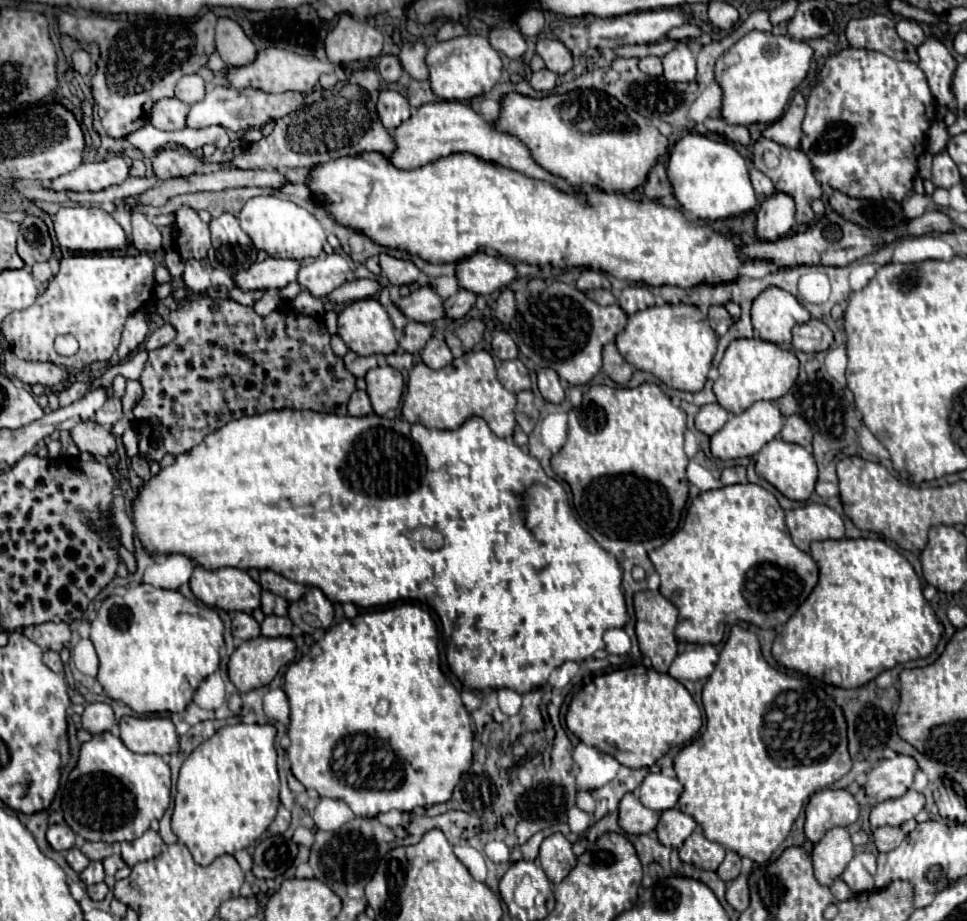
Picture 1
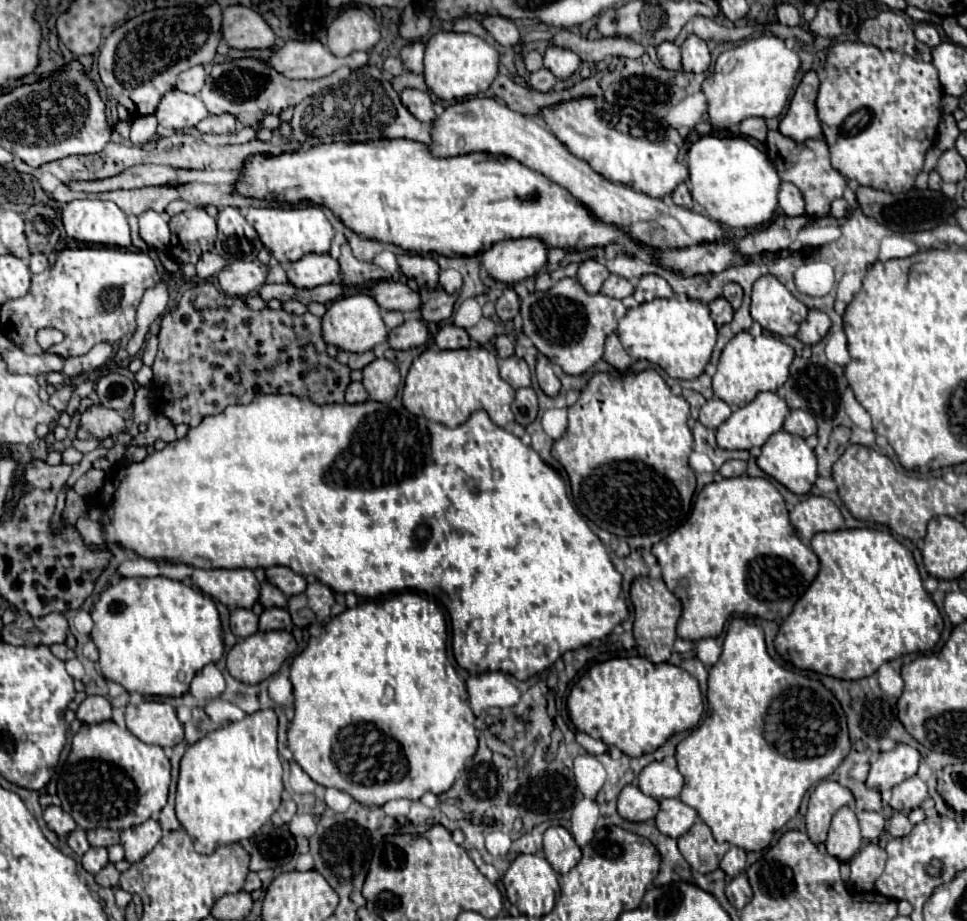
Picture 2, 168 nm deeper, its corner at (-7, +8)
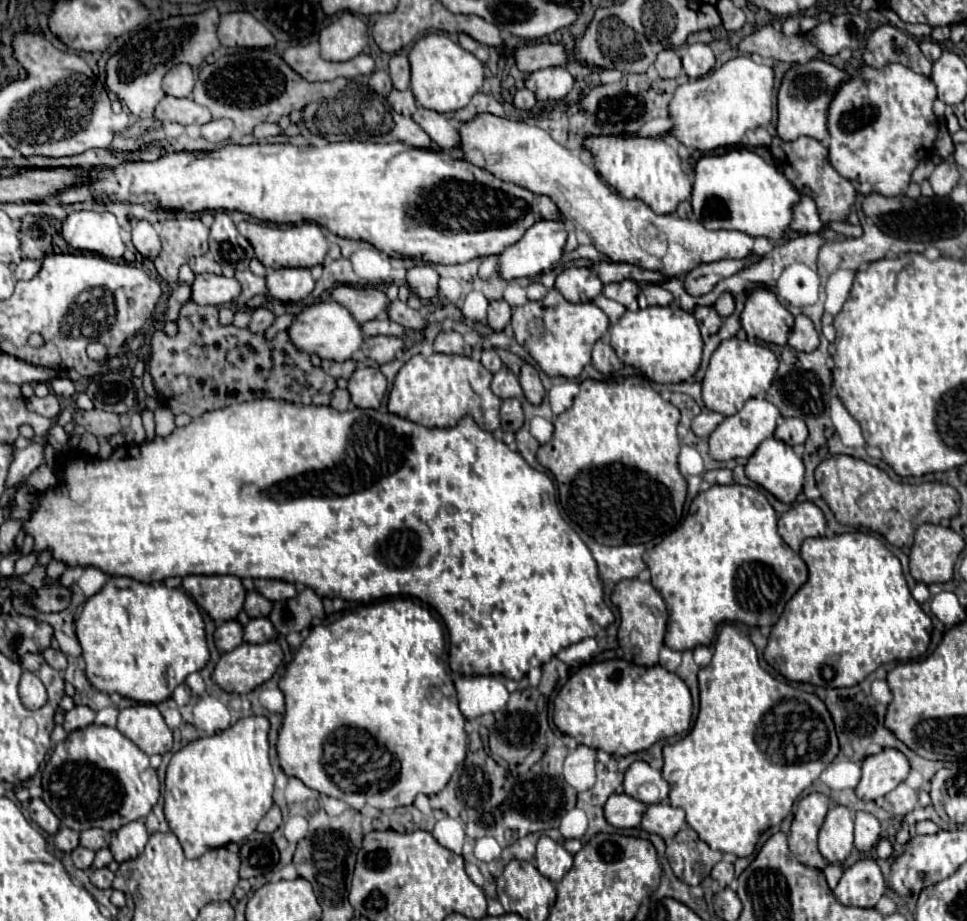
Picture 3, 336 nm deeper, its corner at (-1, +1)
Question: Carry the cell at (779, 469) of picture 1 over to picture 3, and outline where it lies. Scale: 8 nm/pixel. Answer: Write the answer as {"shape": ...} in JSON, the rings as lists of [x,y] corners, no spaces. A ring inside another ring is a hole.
{"shape":[[[769,437],[749,457],[745,475],[781,503],[793,503],[803,489],[805,467],[787,443]]]}

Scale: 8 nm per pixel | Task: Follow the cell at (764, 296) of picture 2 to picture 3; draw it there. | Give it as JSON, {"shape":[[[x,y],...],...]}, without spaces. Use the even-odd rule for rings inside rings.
{"shape":[[[755,289],[745,301],[741,325],[749,337],[783,347],[793,327],[793,315],[779,303],[773,291]]]}

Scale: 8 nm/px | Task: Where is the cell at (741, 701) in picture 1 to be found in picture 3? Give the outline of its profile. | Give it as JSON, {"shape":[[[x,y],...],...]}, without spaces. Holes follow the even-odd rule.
{"shape":[[[723,625],[719,635],[717,635],[717,643],[715,643],[715,653],[713,653],[713,659],[711,659],[711,665],[707,667],[701,667],[699,671],[699,693],[701,693],[701,709],[699,709],[699,715],[695,719],[695,727],[693,731],[679,739],[677,743],[671,743],[671,745],[665,745],[663,747],[663,769],[661,769],[661,775],[663,779],[671,785],[671,791],[669,791],[669,803],[673,807],[681,807],[685,813],[687,813],[687,823],[691,829],[697,831],[699,839],[705,841],[711,849],[717,849],[717,851],[723,851],[723,853],[731,853],[735,857],[749,857],[753,851],[755,851],[755,845],[757,845],[757,839],[759,835],[773,827],[773,825],[779,825],[785,815],[791,811],[795,799],[821,775],[821,771],[835,759],[835,755],[839,753],[839,743],[837,743],[837,735],[835,735],[835,727],[833,727],[833,721],[831,721],[831,715],[825,707],[825,703],[813,695],[813,693],[805,693],[801,689],[795,689],[791,687],[789,683],[783,683],[783,681],[777,681],[775,677],[771,677],[765,669],[761,669],[759,661],[757,661],[757,651],[755,651],[755,645],[749,641],[749,637],[743,637],[737,633],[735,627],[731,625]]]}

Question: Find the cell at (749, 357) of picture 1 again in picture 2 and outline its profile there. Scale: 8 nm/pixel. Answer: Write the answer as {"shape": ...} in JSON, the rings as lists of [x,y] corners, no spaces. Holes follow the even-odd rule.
{"shape":[[[739,332],[721,352],[717,374],[713,376],[715,396],[731,404],[731,408],[747,406],[759,392],[775,392],[787,382],[793,358],[795,350],[771,334],[751,336],[749,332]]]}

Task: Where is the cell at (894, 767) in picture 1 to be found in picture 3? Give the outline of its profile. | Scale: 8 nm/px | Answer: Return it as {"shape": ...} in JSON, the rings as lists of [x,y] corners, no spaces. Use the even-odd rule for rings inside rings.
{"shape":[[[883,749],[877,755],[869,755],[863,761],[863,775],[855,787],[859,799],[879,799],[895,789],[909,775],[909,761],[897,749]]]}

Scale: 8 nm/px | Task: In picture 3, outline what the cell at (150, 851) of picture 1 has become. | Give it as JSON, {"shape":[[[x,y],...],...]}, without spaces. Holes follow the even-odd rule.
{"shape":[[[131,821],[131,823],[119,827],[117,831],[111,833],[109,849],[115,857],[115,861],[123,863],[125,859],[137,857],[145,849],[147,839],[149,839],[149,833],[145,829],[145,823],[143,821]]]}

